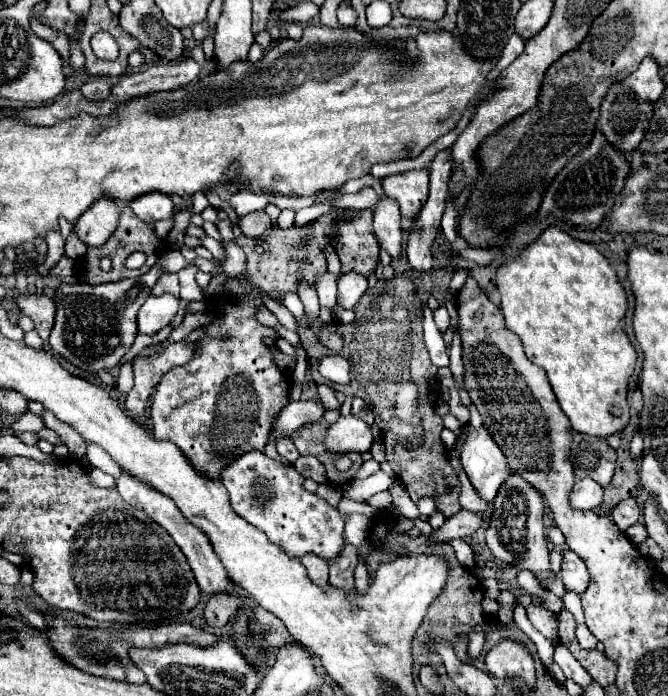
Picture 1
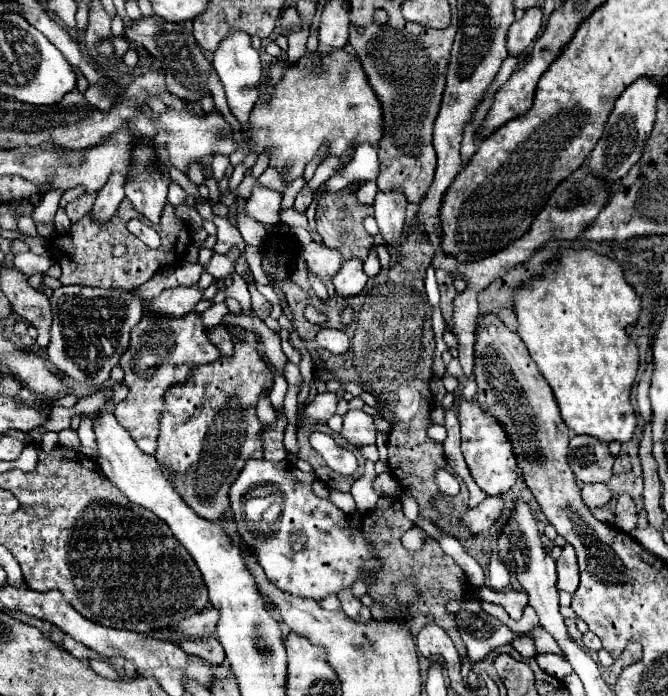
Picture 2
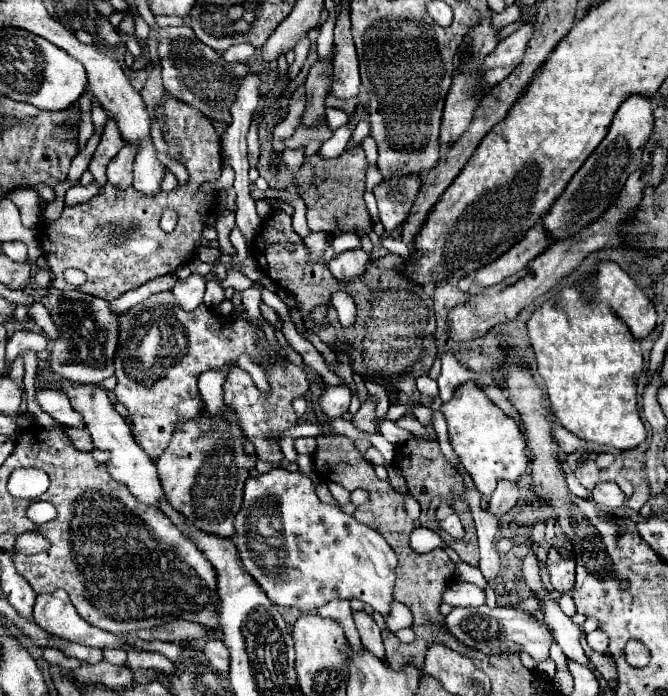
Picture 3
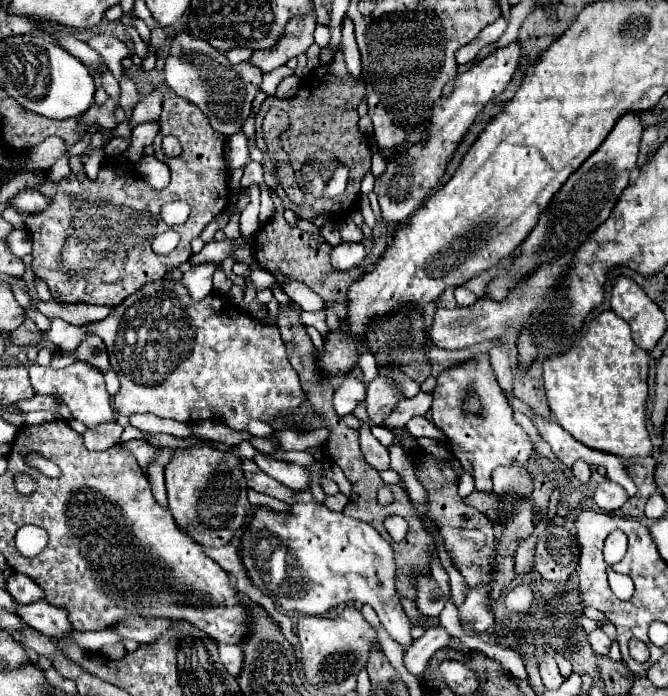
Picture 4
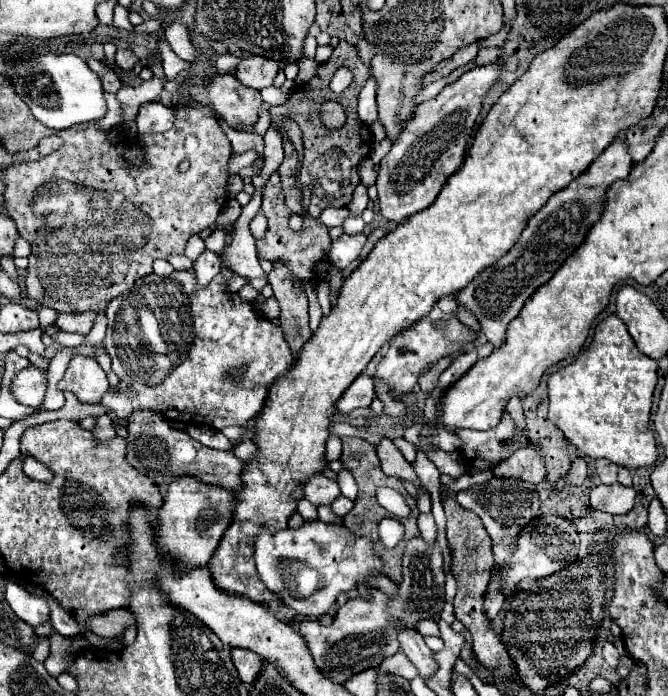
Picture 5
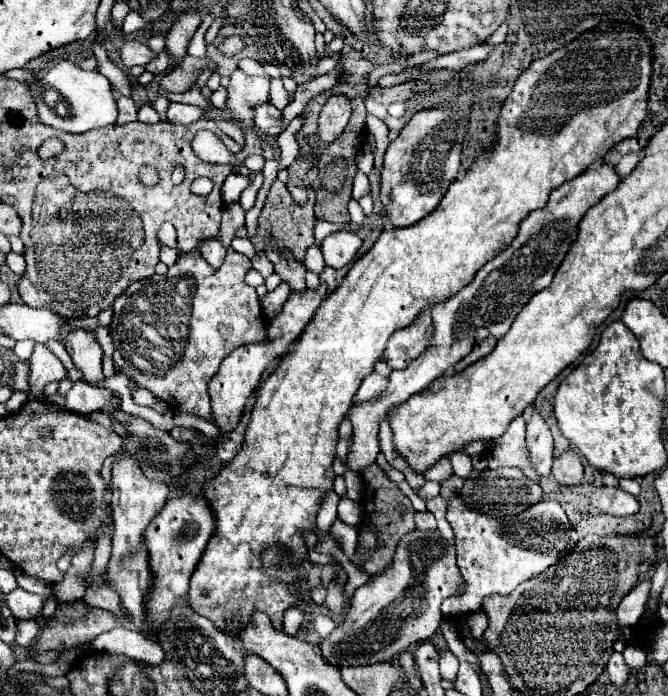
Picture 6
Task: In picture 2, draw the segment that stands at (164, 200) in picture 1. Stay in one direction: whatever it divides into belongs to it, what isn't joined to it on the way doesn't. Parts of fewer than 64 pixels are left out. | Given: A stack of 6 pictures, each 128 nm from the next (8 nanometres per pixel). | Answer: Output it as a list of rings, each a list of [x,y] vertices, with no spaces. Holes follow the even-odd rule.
[[[136,148],[136,152],[132,152],[132,160],[136,160],[136,168],[132,170],[132,176],[128,176],[126,198],[132,200],[140,214],[158,224],[166,204],[170,178],[160,176],[160,172],[152,168],[152,148]]]

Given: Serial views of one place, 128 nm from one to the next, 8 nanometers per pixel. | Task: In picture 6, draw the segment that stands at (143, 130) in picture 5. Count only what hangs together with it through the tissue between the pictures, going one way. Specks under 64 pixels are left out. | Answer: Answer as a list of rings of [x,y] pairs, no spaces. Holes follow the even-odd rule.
[[[170,104],[166,116],[168,116],[168,122],[172,124],[194,124],[204,116],[204,110],[188,104]],[[142,106],[138,112],[138,120],[144,124],[156,124],[156,122],[160,122],[160,116],[152,106]]]

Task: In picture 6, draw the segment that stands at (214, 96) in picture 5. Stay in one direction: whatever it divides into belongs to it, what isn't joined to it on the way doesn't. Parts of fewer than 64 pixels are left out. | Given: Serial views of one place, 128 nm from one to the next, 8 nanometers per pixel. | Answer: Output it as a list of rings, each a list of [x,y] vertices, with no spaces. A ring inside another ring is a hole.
[[[272,104],[256,106],[256,126],[264,134],[280,136],[284,132],[284,128],[286,128],[286,124],[282,122],[282,110],[278,110]]]

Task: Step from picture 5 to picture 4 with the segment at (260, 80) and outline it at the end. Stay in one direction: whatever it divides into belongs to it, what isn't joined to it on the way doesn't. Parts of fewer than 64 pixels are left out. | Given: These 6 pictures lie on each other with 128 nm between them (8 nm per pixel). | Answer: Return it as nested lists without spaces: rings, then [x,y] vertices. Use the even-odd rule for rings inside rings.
[[[310,10],[306,16],[294,18],[292,22],[288,22],[280,42],[270,50],[256,50],[250,56],[250,64],[256,64],[256,68],[260,68],[262,74],[270,74],[274,68],[284,66],[290,58],[306,52],[310,44],[314,44],[314,28],[314,10]]]

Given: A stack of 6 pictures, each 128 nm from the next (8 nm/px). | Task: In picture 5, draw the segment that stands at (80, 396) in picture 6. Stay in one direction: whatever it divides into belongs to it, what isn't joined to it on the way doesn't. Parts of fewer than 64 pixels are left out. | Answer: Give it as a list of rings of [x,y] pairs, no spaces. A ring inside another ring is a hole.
[[[222,266],[218,282],[210,282],[208,288],[200,288],[196,284],[194,270],[176,270],[168,276],[168,282],[142,282],[140,278],[126,296],[116,296],[106,308],[108,332],[104,342],[112,358],[114,374],[122,382],[130,384],[132,390],[108,392],[100,404],[114,410],[122,420],[126,420],[134,410],[148,408],[160,412],[168,420],[204,424],[216,430],[224,426],[246,426],[246,422],[258,416],[268,388],[278,376],[288,372],[294,364],[294,356],[280,326],[274,326],[268,318],[256,314],[250,302],[244,302],[236,292],[228,290],[226,282],[232,276],[234,272]],[[234,368],[244,370],[244,376],[240,376],[236,384],[228,378],[228,372]]]

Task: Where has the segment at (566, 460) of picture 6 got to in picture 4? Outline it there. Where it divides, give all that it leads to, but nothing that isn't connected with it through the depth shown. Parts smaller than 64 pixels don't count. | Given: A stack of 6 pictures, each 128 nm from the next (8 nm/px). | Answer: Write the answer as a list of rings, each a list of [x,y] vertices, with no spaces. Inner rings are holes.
[[[578,460],[578,462],[572,466],[572,474],[574,474],[574,478],[576,478],[578,482],[588,484],[592,472],[590,472],[590,466],[588,466],[584,460]]]

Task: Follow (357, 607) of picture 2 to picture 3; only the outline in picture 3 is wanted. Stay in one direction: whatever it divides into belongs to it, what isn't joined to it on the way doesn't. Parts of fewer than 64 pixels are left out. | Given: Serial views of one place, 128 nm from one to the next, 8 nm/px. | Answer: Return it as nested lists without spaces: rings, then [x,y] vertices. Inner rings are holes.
[[[354,612],[354,622],[356,622],[356,628],[360,632],[362,646],[368,652],[372,652],[374,656],[380,656],[380,660],[386,660],[384,644],[382,644],[382,638],[380,638],[380,628],[376,626],[374,618],[370,618],[366,612]]]

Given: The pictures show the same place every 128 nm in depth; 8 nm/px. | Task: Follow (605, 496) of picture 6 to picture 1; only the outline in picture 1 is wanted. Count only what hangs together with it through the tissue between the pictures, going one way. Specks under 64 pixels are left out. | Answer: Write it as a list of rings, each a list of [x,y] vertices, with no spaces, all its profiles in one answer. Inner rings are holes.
[[[582,478],[574,484],[574,490],[572,490],[572,506],[574,508],[580,508],[580,510],[596,510],[600,504],[602,504],[602,486],[596,484],[594,480],[588,480],[588,478]]]

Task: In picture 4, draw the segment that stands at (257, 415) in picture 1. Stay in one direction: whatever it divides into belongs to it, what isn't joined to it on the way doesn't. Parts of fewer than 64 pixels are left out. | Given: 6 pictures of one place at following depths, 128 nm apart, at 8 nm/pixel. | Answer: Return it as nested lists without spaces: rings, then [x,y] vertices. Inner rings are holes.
[[[210,446],[178,448],[164,474],[172,518],[176,520],[176,526],[182,528],[196,544],[208,548],[228,544],[242,526],[244,516],[252,510],[244,474],[240,472],[240,456],[232,452],[218,452]]]

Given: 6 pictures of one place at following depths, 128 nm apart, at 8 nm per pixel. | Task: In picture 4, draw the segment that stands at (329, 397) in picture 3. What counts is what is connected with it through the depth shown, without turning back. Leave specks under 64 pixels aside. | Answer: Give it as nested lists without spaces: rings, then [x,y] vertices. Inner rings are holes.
[[[356,376],[344,378],[340,388],[334,392],[334,408],[338,416],[352,414],[352,410],[366,400],[366,384]]]

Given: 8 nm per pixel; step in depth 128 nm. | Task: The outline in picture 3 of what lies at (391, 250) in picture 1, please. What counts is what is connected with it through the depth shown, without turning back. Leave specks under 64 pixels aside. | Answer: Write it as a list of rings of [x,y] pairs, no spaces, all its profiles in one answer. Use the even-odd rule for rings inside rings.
[[[392,176],[392,180],[384,180],[374,186],[372,192],[378,200],[380,222],[384,224],[386,232],[392,232],[408,218],[420,186],[420,176]]]

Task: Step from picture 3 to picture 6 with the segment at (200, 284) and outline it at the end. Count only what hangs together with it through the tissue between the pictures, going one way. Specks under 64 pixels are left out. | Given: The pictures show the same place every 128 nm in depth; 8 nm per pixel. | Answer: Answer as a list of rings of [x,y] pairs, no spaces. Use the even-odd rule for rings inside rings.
[[[210,238],[200,246],[200,254],[204,256],[204,260],[212,266],[218,268],[224,262],[226,256],[226,246],[222,246],[222,242],[218,238]]]

